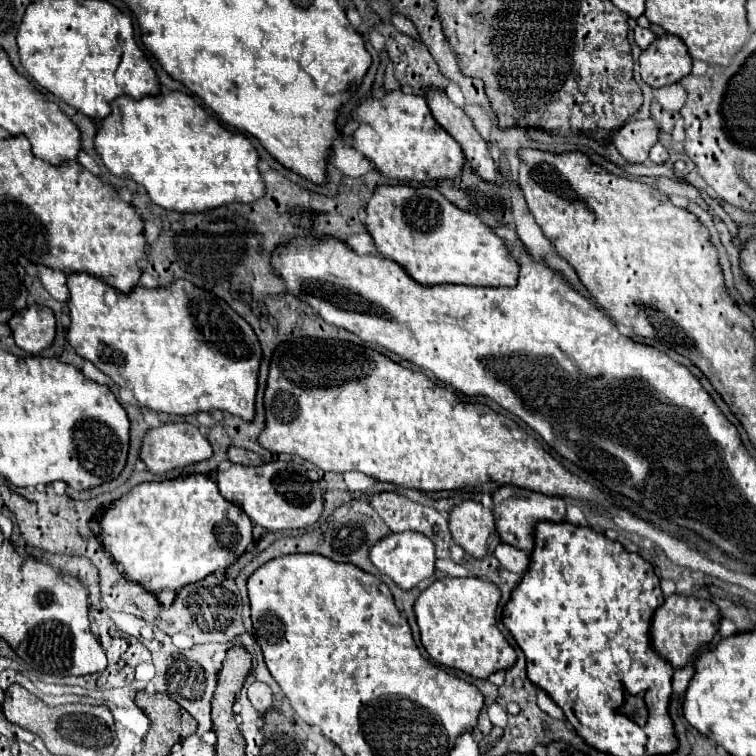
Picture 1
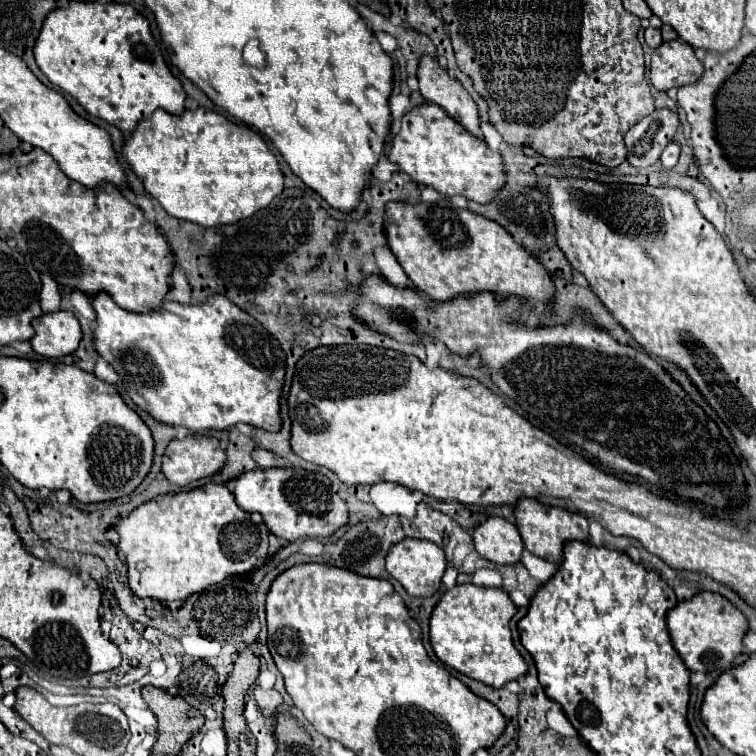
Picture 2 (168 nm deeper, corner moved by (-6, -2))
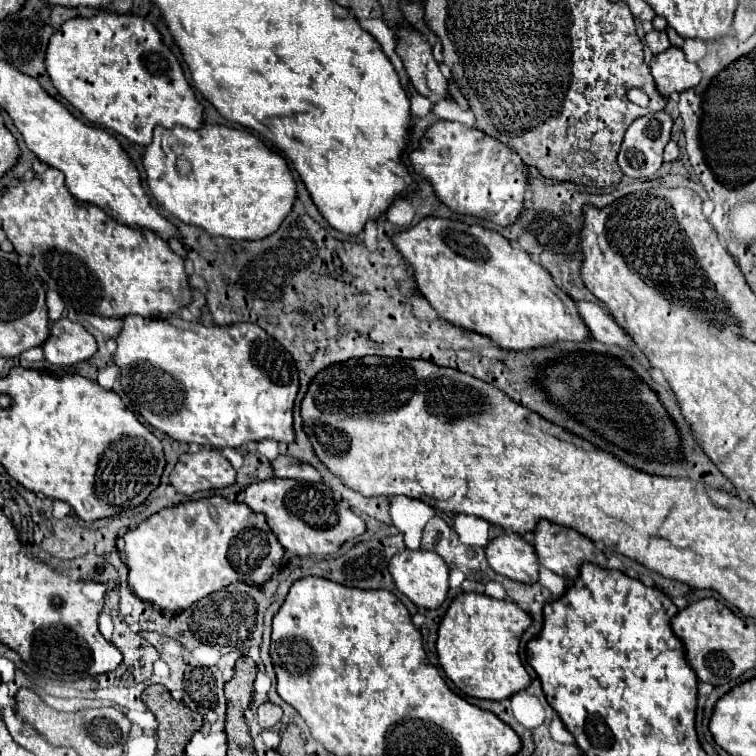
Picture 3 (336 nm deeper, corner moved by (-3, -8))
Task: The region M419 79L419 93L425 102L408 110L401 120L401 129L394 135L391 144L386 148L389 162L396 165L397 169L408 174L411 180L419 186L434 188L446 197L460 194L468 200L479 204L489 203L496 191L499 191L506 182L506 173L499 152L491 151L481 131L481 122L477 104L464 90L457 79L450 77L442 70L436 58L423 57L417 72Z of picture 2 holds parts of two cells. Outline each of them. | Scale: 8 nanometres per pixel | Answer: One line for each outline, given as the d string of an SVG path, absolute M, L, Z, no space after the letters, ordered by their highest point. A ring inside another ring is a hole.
M423 57L417 79L418 91L425 101L443 108L468 134L485 141L477 104L457 79L442 70L436 58Z
M425 101L404 115L400 122L401 129L386 148L386 156L419 186L431 186L446 197L460 194L483 204L489 203L496 191L505 185L502 155L491 151L484 140L468 134L443 108Z

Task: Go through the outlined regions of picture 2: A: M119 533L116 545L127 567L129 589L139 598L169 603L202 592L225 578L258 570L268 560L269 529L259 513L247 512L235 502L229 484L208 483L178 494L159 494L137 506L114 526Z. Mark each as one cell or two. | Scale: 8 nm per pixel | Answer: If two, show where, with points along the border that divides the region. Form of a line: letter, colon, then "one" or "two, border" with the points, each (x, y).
A: one

